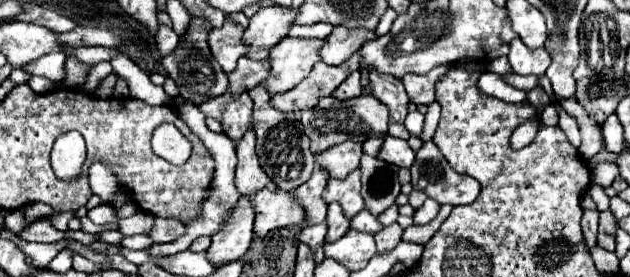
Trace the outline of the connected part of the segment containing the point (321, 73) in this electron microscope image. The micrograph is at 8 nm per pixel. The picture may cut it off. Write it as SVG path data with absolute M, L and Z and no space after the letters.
M355 53L339 67L329 67L323 61L319 61L313 65L309 77L305 77L299 85L295 85L295 89L283 95L275 95L271 99L271 105L283 113L297 109L313 109L319 103L321 95L323 97L331 95L333 89L343 83L343 79L347 79L353 71L359 69L359 61L361 61L359 53Z

